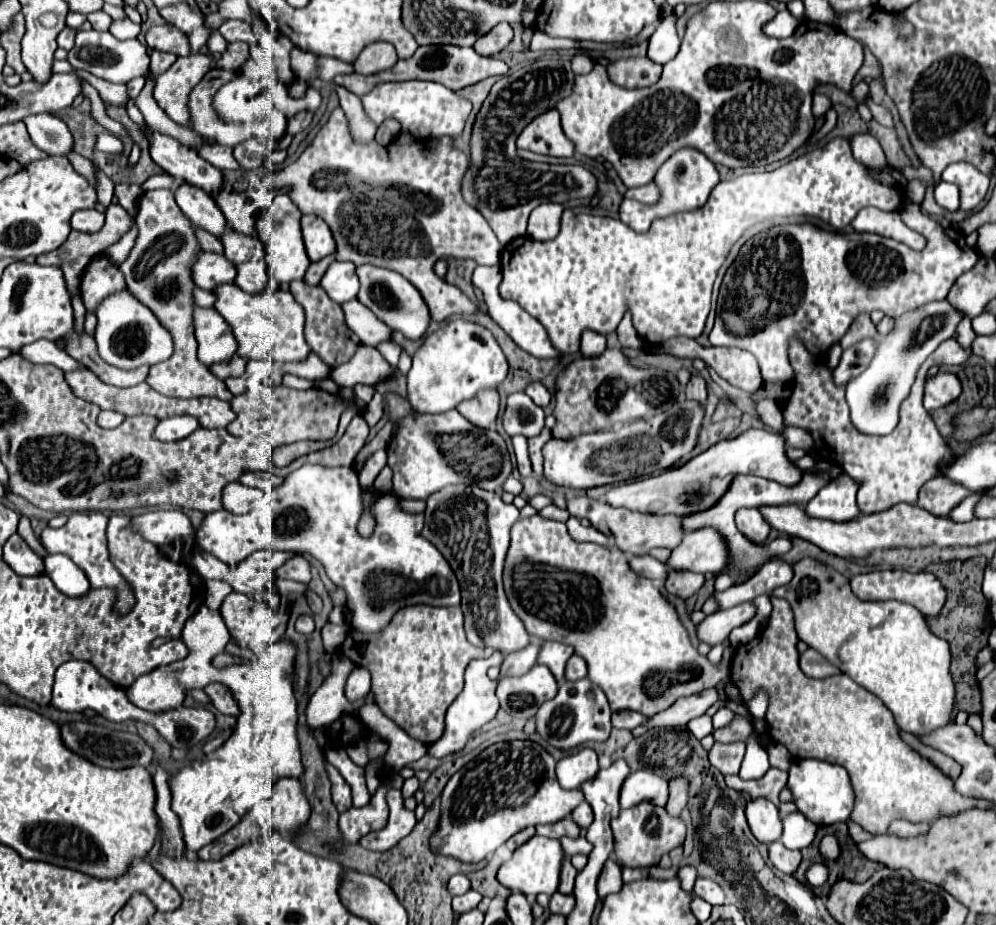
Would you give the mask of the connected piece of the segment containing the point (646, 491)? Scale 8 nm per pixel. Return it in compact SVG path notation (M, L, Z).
M748 428L738 438L718 442L696 458L688 460L680 468L668 468L666 472L650 478L640 478L634 482L618 484L606 492L606 502L612 506L622 506L642 514L674 514L684 518L694 512L704 512L712 508L730 488L734 476L754 474L786 486L794 486L802 480L804 470L800 470L786 454L786 438L780 432L768 432L764 428Z

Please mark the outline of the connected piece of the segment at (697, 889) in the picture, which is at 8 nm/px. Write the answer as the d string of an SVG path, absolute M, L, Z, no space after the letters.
M698 878L698 880L696 880L696 884L694 884L694 894L696 894L698 898L710 902L712 906L724 904L724 898L726 898L726 896L724 896L724 890L722 890L716 882L712 882L712 880L708 880L708 878Z

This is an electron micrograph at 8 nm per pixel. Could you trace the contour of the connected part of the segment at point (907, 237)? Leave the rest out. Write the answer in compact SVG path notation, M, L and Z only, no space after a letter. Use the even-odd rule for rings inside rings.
M864 208L858 212L858 216L852 222L852 228L858 232L872 232L882 234L886 238L894 238L898 242L906 242L912 250L922 250L926 244L926 238L908 228L900 212L884 212L880 208Z

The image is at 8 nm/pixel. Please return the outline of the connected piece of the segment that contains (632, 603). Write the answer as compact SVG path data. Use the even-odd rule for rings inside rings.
M536 514L512 526L512 542L504 564L504 588L512 610L520 616L528 634L540 640L558 640L574 646L576 654L588 664L588 678L606 692L614 712L634 710L654 716L670 708L670 704L682 696L730 682L730 660L712 664L708 656L692 646L676 608L660 594L652 580L636 576L628 556L620 548L576 542L562 522L546 520Z

